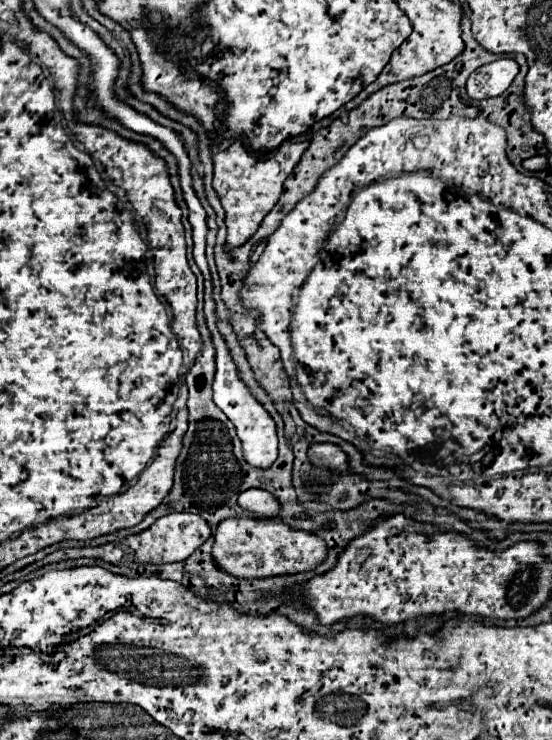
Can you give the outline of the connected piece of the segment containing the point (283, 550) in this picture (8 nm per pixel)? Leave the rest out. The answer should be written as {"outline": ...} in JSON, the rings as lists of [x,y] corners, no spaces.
{"outline":[[[246,515],[230,517],[218,525],[214,537],[216,541],[212,547],[212,557],[216,563],[224,571],[246,579],[310,571],[326,557],[326,543],[320,537],[308,531],[292,529],[282,521],[260,521]]]}

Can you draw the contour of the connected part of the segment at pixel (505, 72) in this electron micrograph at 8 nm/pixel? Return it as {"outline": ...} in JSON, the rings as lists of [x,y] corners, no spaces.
{"outline":[[[502,57],[494,63],[478,67],[466,81],[466,91],[472,99],[488,99],[502,95],[518,73],[518,63],[510,57]]]}

